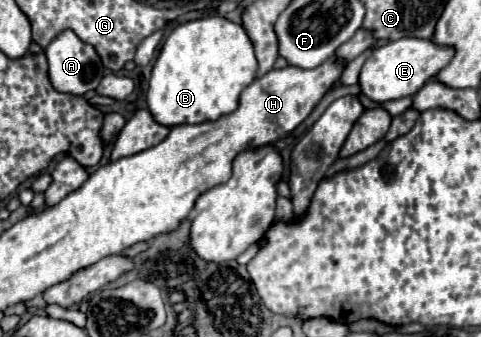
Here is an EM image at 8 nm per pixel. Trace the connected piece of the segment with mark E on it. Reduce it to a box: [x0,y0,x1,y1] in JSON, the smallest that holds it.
[359,39,453,103]

